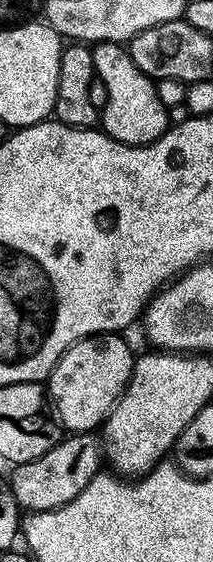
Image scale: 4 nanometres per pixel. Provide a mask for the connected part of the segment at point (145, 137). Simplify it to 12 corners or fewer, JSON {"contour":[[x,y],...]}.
{"contour":[[97,42],[107,86],[100,127],[112,140],[150,144],[171,125],[156,83],[128,47]]}

